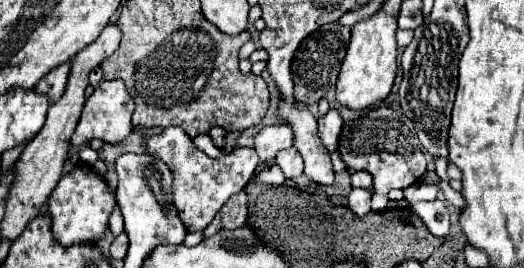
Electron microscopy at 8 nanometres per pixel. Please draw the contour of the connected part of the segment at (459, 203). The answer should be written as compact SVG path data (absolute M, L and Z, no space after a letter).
M442 183L442 191L444 191L444 197L454 205L454 209L456 209L456 211L462 211L462 209L466 207L464 197L462 197L458 191L454 191L448 183Z

